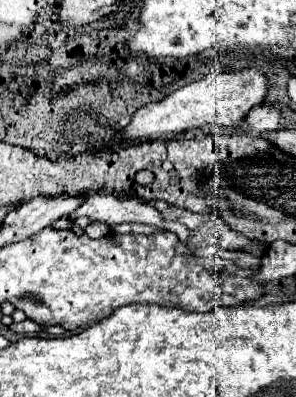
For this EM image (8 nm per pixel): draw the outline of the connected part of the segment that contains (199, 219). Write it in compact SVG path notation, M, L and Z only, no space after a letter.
M151 202L151 206L155 206L165 220L175 220L189 228L191 232L189 244L187 244L189 250L207 246L207 244L219 244L229 250L249 250L251 246L249 238L231 230L217 214L209 214L209 212L197 214L177 206L169 206L165 202Z

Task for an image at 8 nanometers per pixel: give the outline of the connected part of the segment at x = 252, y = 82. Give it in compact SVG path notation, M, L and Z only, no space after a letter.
M247 68L239 72L211 72L201 80L195 80L171 92L161 102L139 108L131 122L117 134L117 140L121 140L121 144L133 144L137 140L155 138L159 134L161 138L173 138L179 132L213 124L239 126L245 120L247 112L265 100L267 86L267 76L257 68Z

